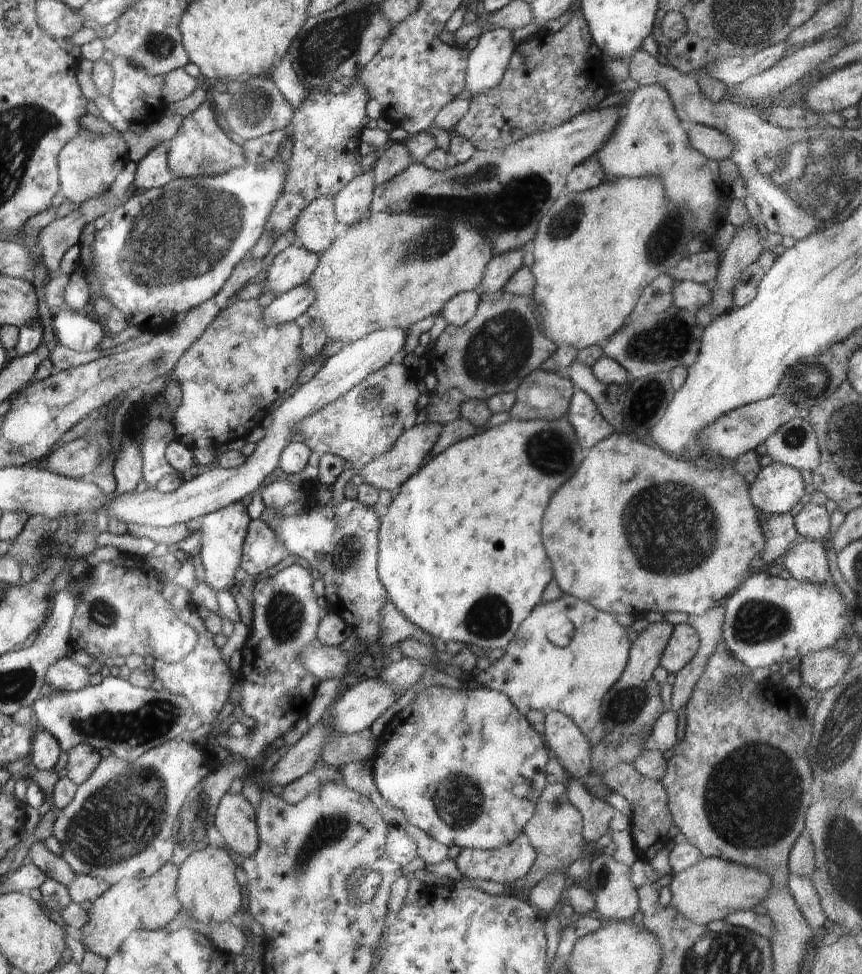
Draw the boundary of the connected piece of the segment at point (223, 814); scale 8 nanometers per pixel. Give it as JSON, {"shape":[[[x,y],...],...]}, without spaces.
{"shape":[[[226,793],[215,812],[218,828],[226,848],[234,856],[252,856],[259,845],[257,816],[254,807],[242,793]]]}

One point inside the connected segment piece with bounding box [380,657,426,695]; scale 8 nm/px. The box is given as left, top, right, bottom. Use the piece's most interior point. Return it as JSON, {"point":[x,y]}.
{"point":[404,674]}

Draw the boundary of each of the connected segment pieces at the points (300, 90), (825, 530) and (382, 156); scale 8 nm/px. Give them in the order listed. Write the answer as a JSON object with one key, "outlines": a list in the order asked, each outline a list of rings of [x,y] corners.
{"outlines":[[[[289,55],[281,60],[281,63],[268,77],[276,83],[278,90],[290,102],[290,106],[294,111],[300,108],[301,103],[308,96],[309,89],[306,89],[302,81],[298,79]]],[[[807,503],[793,519],[800,539],[826,542],[830,537],[831,514],[824,505]]],[[[406,142],[389,143],[378,153],[372,168],[375,172],[376,185],[394,179],[414,162],[405,144]]]]}

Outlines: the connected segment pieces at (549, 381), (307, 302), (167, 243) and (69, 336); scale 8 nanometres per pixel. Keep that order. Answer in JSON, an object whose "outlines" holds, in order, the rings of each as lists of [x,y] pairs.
{"outlines":[[[[536,369],[525,376],[514,393],[515,403],[509,410],[512,419],[552,420],[569,412],[574,384],[568,377]]],[[[308,284],[291,288],[280,293],[272,303],[264,309],[263,325],[302,321],[305,312],[315,302],[315,292]]],[[[282,148],[279,150],[277,157],[274,157],[269,163],[253,165],[246,163],[230,172],[222,173],[214,177],[176,177],[164,186],[145,190],[143,193],[131,192],[122,203],[120,203],[110,216],[107,216],[105,226],[95,232],[95,237],[91,246],[93,266],[82,268],[89,276],[91,286],[91,296],[107,296],[114,307],[116,307],[128,322],[129,331],[146,329],[152,332],[160,328],[167,328],[173,323],[173,319],[177,314],[188,312],[191,308],[197,307],[205,300],[212,298],[224,286],[224,283],[232,274],[233,268],[246,256],[250,254],[258,238],[265,231],[266,221],[282,194],[285,180],[287,177],[288,164],[291,162],[293,150]]],[[[72,309],[58,312],[53,320],[53,328],[58,342],[75,351],[88,351],[96,348],[106,336],[104,325]]]]}

